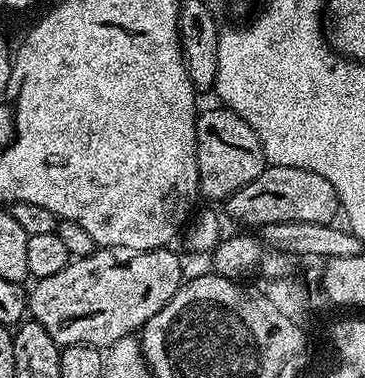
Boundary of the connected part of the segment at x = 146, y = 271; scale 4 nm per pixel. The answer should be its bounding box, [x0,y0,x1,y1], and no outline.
[28,247,185,347]

